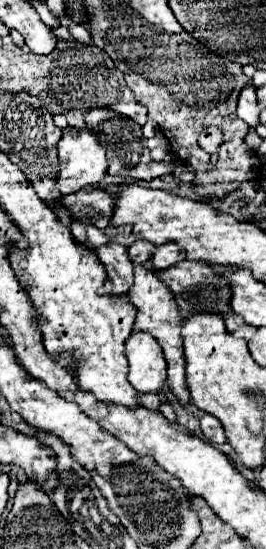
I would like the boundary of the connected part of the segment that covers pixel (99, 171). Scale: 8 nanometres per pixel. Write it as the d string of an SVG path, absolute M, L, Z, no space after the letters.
M65 129L57 151L61 163L57 187L61 195L97 187L107 173L109 163L105 149L89 129Z

